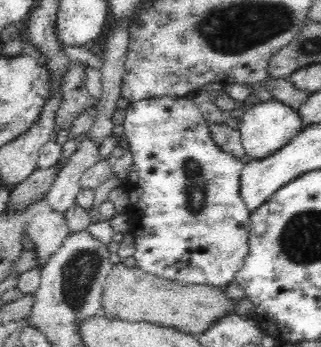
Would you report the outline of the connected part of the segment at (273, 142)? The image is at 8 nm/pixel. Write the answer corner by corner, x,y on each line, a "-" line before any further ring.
272,97
250,107
239,121
243,148
252,160
264,159
268,154
276,153
276,150
282,149
304,127
302,117
296,110

